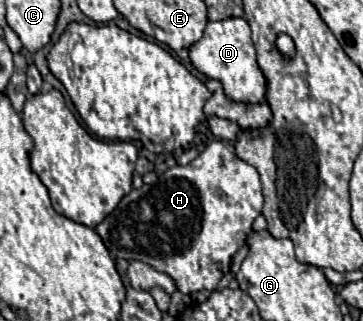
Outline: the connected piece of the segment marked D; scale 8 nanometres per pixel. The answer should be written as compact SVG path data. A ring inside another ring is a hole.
M244 18L208 22L202 40L190 48L190 60L198 72L222 82L226 96L234 102L266 104L266 78L256 60L256 48L250 38L250 26Z

